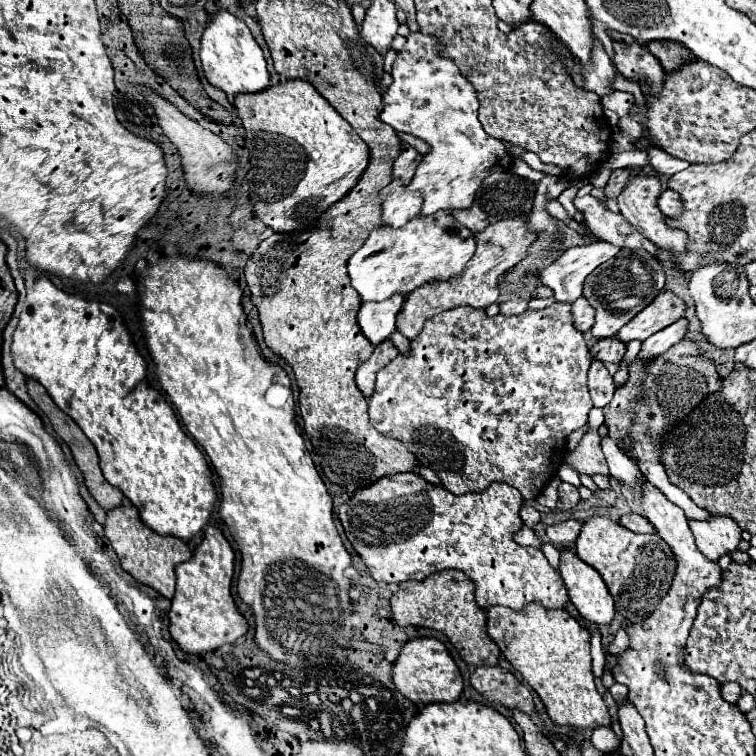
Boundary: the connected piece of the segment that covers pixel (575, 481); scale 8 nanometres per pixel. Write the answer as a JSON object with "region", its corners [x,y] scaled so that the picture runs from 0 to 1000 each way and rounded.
{"region":[[[745,612],[742,618],[739,618],[739,623],[737,623],[737,628],[739,628],[739,634],[742,636],[747,636],[747,639],[753,639],[753,642],[758,642],[758,644],[769,644],[769,636],[766,636],[766,628],[758,623],[758,618],[753,618],[750,612]]]}

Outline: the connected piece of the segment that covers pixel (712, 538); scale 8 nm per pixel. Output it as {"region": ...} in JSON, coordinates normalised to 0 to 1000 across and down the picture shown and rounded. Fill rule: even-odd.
{"region":[[[943,681],[935,689],[911,689],[922,726],[940,742],[975,726],[980,716],[980,700],[967,684]]]}

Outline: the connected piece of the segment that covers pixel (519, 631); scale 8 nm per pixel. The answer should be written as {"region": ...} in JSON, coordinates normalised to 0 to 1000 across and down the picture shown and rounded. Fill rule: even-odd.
{"region":[[[710,798],[694,800],[692,808],[652,800],[644,806],[644,837],[676,882],[684,885],[716,922],[731,956],[763,964],[808,959],[808,948],[782,890],[782,840],[750,808],[726,808]]]}

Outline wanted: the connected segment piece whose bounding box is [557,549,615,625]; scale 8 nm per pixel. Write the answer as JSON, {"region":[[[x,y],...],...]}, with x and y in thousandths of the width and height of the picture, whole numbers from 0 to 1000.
{"region":[[[742,726],[737,755],[747,771],[755,798],[771,819],[790,827],[806,827],[811,821],[811,790],[806,787],[795,761],[782,747],[769,742],[758,729]]]}

